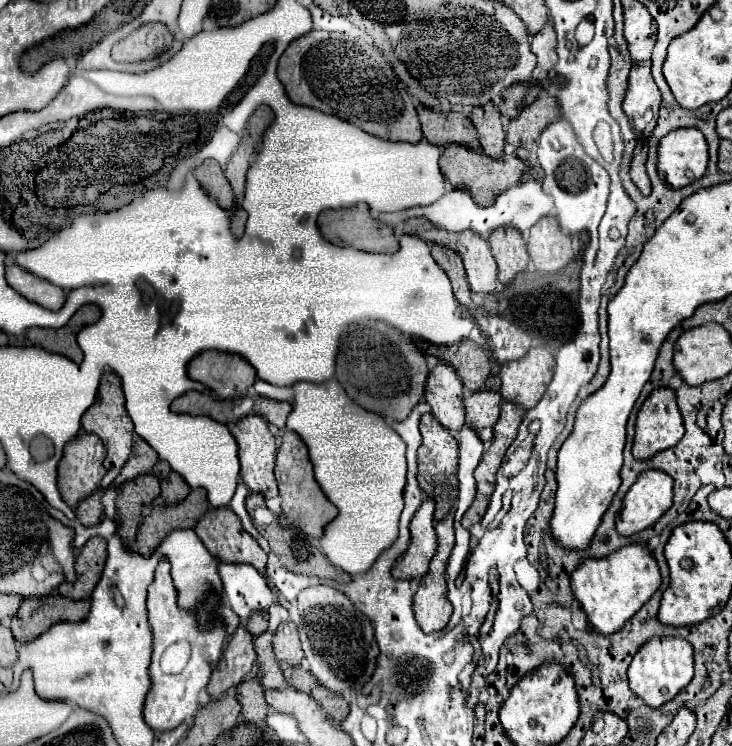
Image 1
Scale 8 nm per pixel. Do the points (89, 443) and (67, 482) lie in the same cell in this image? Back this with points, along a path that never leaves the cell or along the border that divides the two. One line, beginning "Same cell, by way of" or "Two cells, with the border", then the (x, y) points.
Same cell, by way of (83, 454), (74, 482)

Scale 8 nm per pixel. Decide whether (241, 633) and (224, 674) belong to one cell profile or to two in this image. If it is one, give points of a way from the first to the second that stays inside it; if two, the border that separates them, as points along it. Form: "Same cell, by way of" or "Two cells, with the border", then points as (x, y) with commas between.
Same cell, by way of (230, 660), (228, 671)

